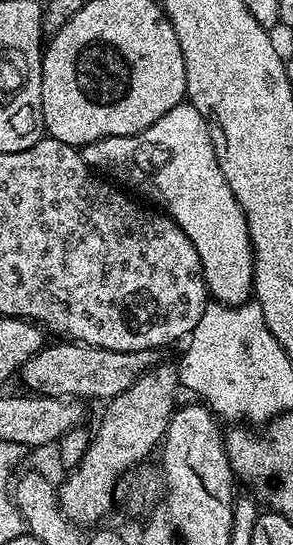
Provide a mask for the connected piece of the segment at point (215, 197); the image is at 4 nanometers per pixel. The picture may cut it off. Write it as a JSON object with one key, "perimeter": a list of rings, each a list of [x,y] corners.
{"perimeter":[[[194,105],[171,107],[163,119],[151,123],[143,132],[93,141],[81,149],[81,154],[95,171],[123,183],[134,194],[142,193],[146,202],[160,206],[195,243],[205,277],[213,277],[213,273],[241,273],[241,265],[253,265],[247,219],[217,162],[209,124]]]}

